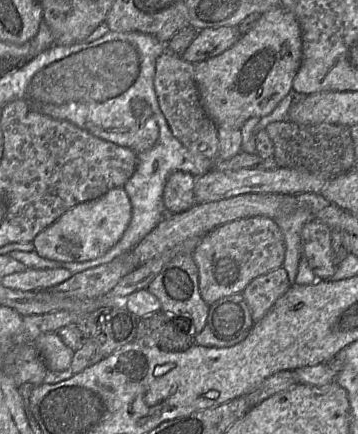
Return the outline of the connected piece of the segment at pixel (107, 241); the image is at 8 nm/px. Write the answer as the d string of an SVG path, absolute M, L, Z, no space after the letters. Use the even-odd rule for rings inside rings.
M123 187L111 189L103 196L80 203L67 210L32 241L41 257L62 262L85 262L104 255L123 236L132 217L130 198Z

